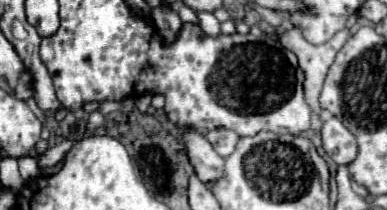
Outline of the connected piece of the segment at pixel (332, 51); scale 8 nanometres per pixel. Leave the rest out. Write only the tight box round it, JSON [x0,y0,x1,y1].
[280,27,350,115]

